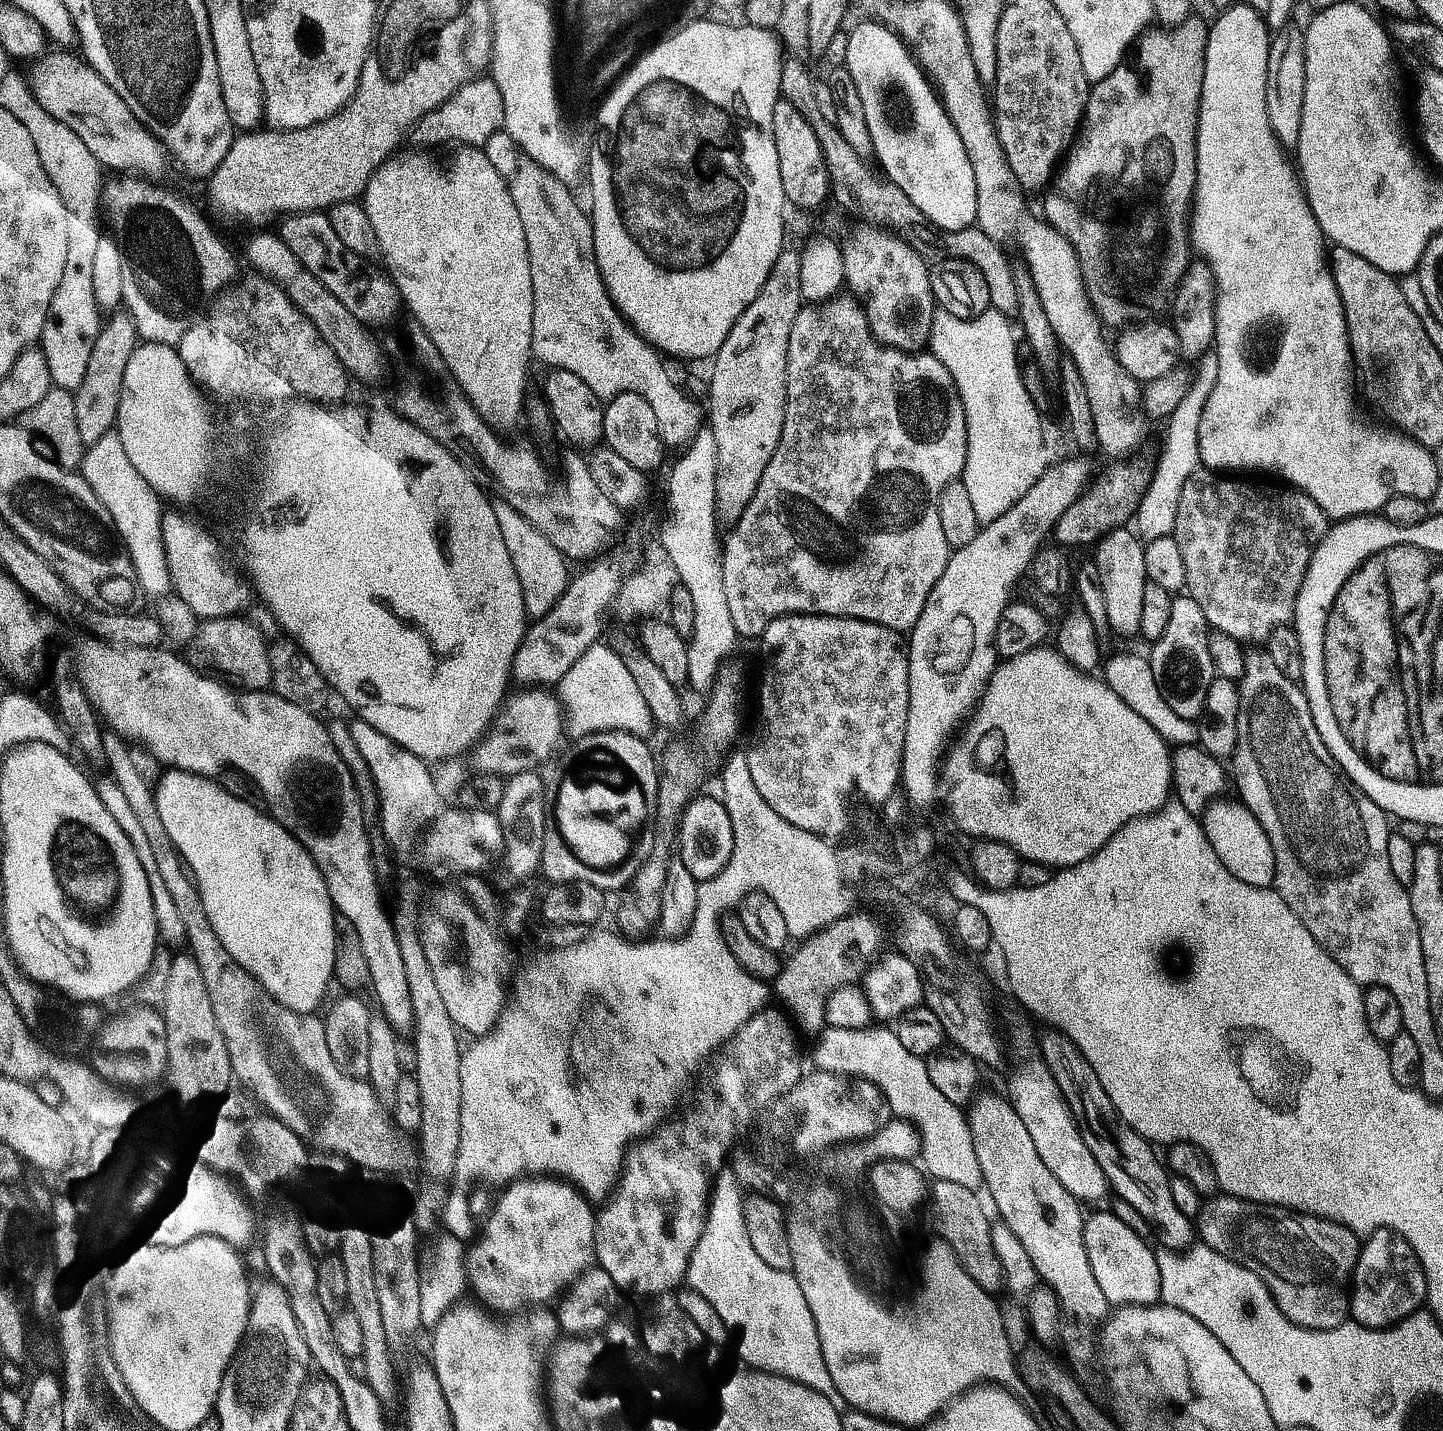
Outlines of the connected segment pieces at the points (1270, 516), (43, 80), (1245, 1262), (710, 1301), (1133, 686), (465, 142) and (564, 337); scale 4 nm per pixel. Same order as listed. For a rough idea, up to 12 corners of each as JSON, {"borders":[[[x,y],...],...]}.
{"borders":[[[1211,470],[1174,537],[1209,629],[1291,625],[1330,517]],[[50,52],[30,85],[107,169],[164,144],[83,57]],[[1220,1194],[1204,1243],[1258,1274],[1299,1328],[1349,1319],[1362,1240]],[[715,1185],[679,1311],[749,1369],[812,1382],[801,1277],[768,1266]],[[1147,655],[1116,656],[1102,676],[1169,745],[1201,743],[1158,686]],[[465,84],[415,129],[420,144],[482,146],[503,127],[502,90]],[[540,164],[510,178],[532,354],[668,429],[673,373],[620,313],[589,225]]]}

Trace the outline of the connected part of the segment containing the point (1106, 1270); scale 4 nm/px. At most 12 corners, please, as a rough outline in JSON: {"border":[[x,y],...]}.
{"border":[[1112,1212],[1084,1245],[1109,1305],[1161,1301],[1156,1252]]}

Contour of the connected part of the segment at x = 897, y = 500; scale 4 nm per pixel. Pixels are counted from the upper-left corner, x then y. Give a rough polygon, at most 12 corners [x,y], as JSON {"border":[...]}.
{"border":[[867,312],[788,370],[782,442],[722,550],[737,637],[911,633],[948,565],[812,572],[773,505],[892,534],[963,477],[959,386]]}

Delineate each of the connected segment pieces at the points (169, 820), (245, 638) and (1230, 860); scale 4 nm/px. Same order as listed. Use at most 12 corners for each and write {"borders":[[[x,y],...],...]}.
{"borders":[[[168,770],[158,818],[218,942],[279,1004],[335,977],[327,875],[223,783]],[[235,616],[203,621],[187,647],[197,671],[243,691],[273,680],[268,640]],[[1247,803],[1203,813],[1204,832],[1238,882],[1272,888],[1275,856]]]}

